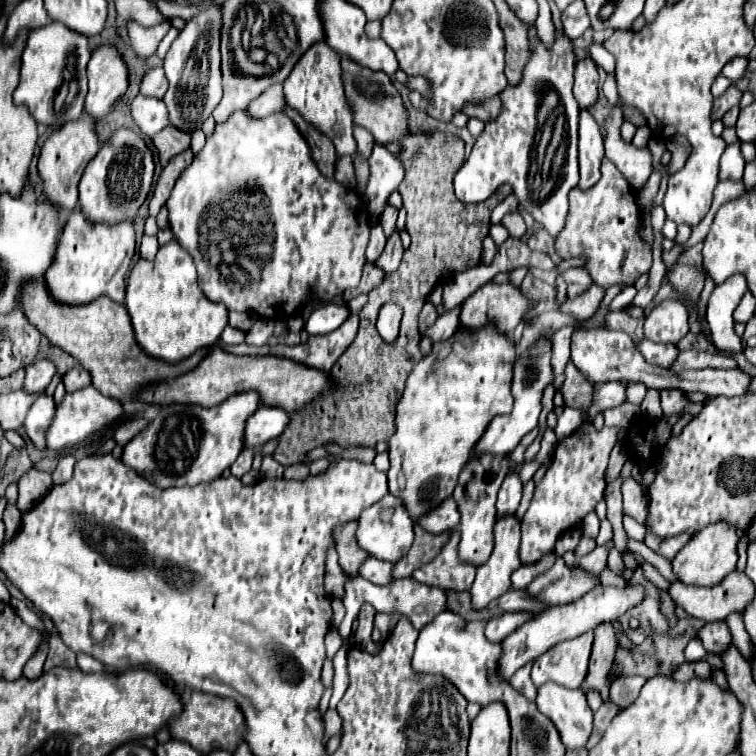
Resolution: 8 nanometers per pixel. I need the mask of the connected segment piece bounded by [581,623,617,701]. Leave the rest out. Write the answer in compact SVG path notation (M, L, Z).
M603 623L595 629L595 641L591 649L591 659L589 659L589 671L585 677L585 683L581 683L583 693L587 691L599 691L603 701L609 697L609 681L607 675L611 671L613 655L617 651L617 635L613 625Z

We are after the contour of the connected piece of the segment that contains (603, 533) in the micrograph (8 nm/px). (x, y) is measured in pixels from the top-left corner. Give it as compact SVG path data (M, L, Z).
M605 519L600 522L600 530L599 534L596 538L596 544L601 546L601 545L606 545L608 541L612 539L613 536L613 530L610 522Z

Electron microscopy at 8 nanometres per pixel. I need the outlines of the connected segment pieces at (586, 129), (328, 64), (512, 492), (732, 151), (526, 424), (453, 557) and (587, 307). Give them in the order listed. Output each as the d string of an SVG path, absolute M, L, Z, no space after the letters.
M581 109L581 119L579 119L579 185L583 191L593 187L597 179L601 177L599 167L605 157L603 151L603 139L599 133L599 125L595 119L589 115L587 109Z
M315 43L297 63L297 67L291 71L289 79L283 83L283 93L285 93L285 101L289 107L297 109L301 113L301 117L305 117L307 123L311 123L313 127L317 127L323 135L327 135L333 145L337 155L355 155L355 139L353 139L353 123L347 121L351 119L351 109L347 107L345 101L345 93L343 93L343 83L341 83L341 67L339 67L339 53L335 53L327 43Z
M517 467L517 471L511 471L507 477L505 477L505 481L503 481L503 485L501 485L501 489L499 489L499 499L497 499L497 515L499 517L503 517L505 513L515 513L517 511L517 507L519 507L519 501L521 501L521 491L523 491L523 483L521 483L521 479L519 479L519 467Z
M739 141L729 145L725 153L721 155L721 167L719 167L719 181L731 179L731 181L741 181L743 179L743 167L745 159L741 157L739 151Z
M551 353L549 355L525 355L515 361L513 367L513 381L511 381L511 391L515 397L513 411L505 417L495 417L491 425L487 427L485 435L477 443L477 455L481 451L497 453L497 455L511 455L511 451L519 445L519 441L537 427L537 419L541 413L541 397L547 385L553 383L553 367L551 367Z
M451 531L439 555L425 567L413 571L411 577L415 581L421 581L429 587L439 587L443 591L469 591L475 577L475 567L471 563L461 563L461 559L457 559L457 543L459 535L457 531Z
M591 285L589 291L585 291L583 295L575 297L575 299L569 299L565 303L565 313L569 313L575 321L587 321L599 309L599 305L603 301L603 295L605 295L603 287Z

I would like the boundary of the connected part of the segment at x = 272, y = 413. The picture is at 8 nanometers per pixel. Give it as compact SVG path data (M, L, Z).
M261 405L251 419L247 421L245 429L245 447L249 449L259 449L271 439L277 439L289 423L289 413L279 409L279 407L269 407Z

